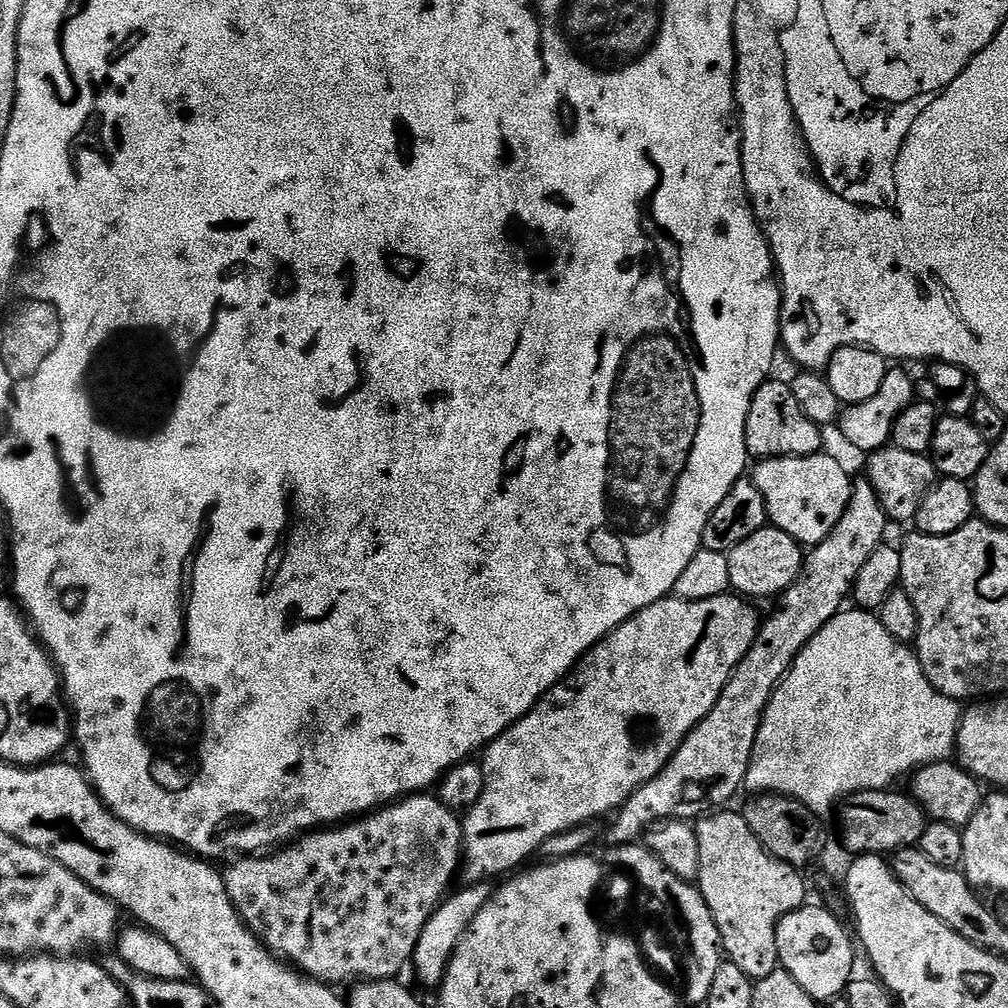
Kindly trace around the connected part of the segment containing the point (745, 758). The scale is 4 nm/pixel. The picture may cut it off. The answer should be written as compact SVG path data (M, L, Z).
M860 478L853 483L852 493L850 494L850 502L846 506L846 514L842 514L842 518L838 518L838 526L834 526L834 530L830 530L830 534L822 542L811 545L807 549L804 565L800 571L800 578L796 583L789 586L788 589L779 597L778 603L780 603L780 609L773 614L769 620L765 619L760 625L760 629L756 632L754 642L750 646L750 650L746 654L746 658L742 658L742 662L738 662L738 666L730 674L730 678L726 682L726 686L722 690L722 694L718 694L718 702L714 702L714 710L710 710L710 714L706 714L706 718L702 718L702 722L698 722L698 726L694 726L694 730L685 740L682 742L682 746L674 754L674 758L670 758L670 762L667 766L650 782L646 782L641 788L635 792L624 805L619 808L615 813L614 819L616 821L612 824L612 829L608 832L608 844L615 846L618 844L635 844L643 837L644 833L648 831L651 824L657 824L660 820L686 820L689 822L699 821L701 818L723 809L736 796L736 791L741 791L744 788L744 779L748 773L748 767L752 761L752 751L756 745L756 739L758 738L758 730L760 729L760 723L764 717L764 711L766 706L770 702L770 698L776 692L781 682L784 681L784 675L792 669L793 662L800 657L800 652L810 642L810 638L814 638L814 634L818 634L818 630L822 630L822 626L826 626L826 622L830 622L830 618L837 616L845 607L844 599L847 601L852 595L852 587L854 582L858 578L859 572L862 570L862 565L870 559L870 554L874 554L874 550L878 550L881 544L885 543L886 537L884 536L888 532L890 527L890 521L886 513L884 513L884 507L882 502L878 502L878 494L874 490L872 483L866 478Z

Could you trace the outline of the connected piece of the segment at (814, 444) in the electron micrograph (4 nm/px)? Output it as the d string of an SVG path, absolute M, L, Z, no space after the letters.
M769 378L756 391L750 402L750 410L746 418L746 450L749 457L757 461L768 460L771 456L815 456L821 451L824 436L821 425L810 422L806 414L802 414L802 406L798 406L792 393L791 383L784 384L777 378Z

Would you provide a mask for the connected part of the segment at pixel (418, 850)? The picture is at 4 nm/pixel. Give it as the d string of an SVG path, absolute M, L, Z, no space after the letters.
M413 794L410 796L403 797L399 802L393 802L383 808L377 808L375 812L371 814L365 814L359 818L353 819L351 822L341 823L339 826L329 827L327 830L313 830L310 832L305 832L303 836L283 845L277 847L275 850L269 851L267 854L253 854L251 856L242 856L233 859L231 863L227 865L228 869L223 869L222 875L224 878L224 885L226 886L226 894L230 898L230 902L233 907L236 908L236 912L243 920L244 925L252 931L257 938L259 938L261 944L265 946L270 946L270 951L273 956L287 962L291 967L299 970L303 975L313 979L319 980L321 984L327 984L329 986L337 986L336 984L344 984L347 980L352 981L366 981L366 980L390 980L399 977L400 971L405 967L409 967L410 961L412 959L412 952L416 948L416 943L418 938L422 934L422 930L426 926L426 922L432 915L436 913L438 905L445 899L446 893L449 891L448 886L451 884L452 879L458 876L458 873L462 868L462 849L464 846L464 830L462 827L462 820L457 813L451 812L441 800L439 800L435 795L428 796L432 794Z

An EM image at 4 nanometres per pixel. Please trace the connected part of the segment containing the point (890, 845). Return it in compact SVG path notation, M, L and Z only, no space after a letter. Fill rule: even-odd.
M885 790L883 792L856 792L839 805L840 840L844 848L856 856L869 854L891 854L902 848L919 845L926 813L911 795L904 796L900 790Z

